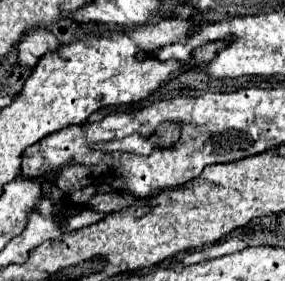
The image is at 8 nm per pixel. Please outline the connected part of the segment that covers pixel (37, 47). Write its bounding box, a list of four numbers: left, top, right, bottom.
[17,28,59,70]

